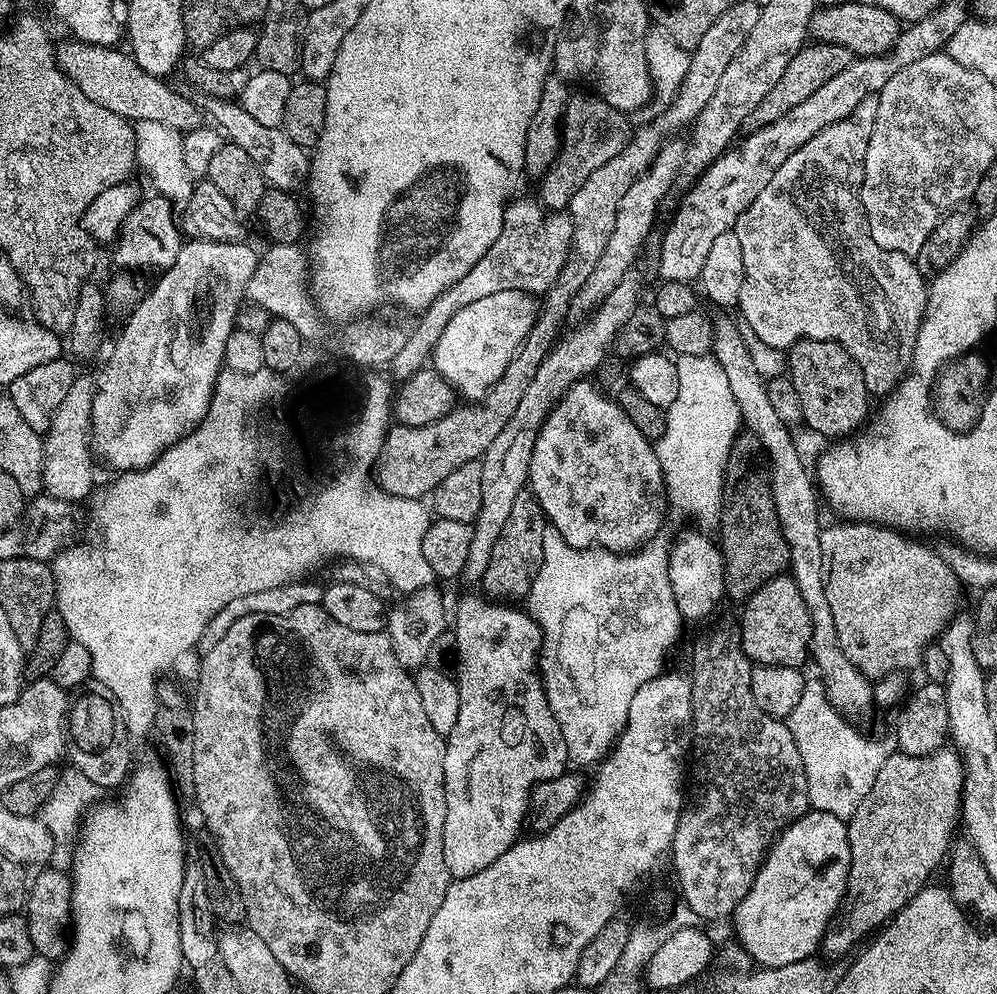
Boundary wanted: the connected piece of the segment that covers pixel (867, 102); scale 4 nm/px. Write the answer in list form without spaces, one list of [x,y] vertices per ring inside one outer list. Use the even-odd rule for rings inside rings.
[[[868,96],[862,102],[858,102],[858,106],[849,116],[834,122],[834,126],[826,126],[826,130],[814,134],[814,138],[810,138],[810,142],[806,142],[806,146],[794,150],[794,154],[790,154],[790,158],[786,158],[786,162],[782,162],[782,166],[778,166],[778,170],[774,174],[774,178],[770,178],[766,190],[762,190],[762,194],[758,194],[758,198],[754,198],[752,205],[740,215],[734,231],[738,242],[742,242],[742,264],[744,266],[744,281],[742,282],[738,312],[741,312],[742,320],[749,324],[754,334],[767,345],[783,350],[791,348],[799,340],[833,340],[838,342],[855,358],[858,366],[862,366],[862,374],[869,394],[873,397],[884,398],[904,379],[912,367],[914,346],[928,301],[928,284],[926,277],[916,269],[916,261],[913,257],[903,256],[890,250],[882,250],[882,246],[878,246],[878,242],[874,242],[864,207],[860,201],[866,146],[870,142],[870,134],[874,130],[877,114],[877,97]]]

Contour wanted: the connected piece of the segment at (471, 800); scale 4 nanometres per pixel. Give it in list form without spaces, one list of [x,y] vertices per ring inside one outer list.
[[[470,596],[454,608],[454,631],[456,633],[457,644],[454,655],[454,679],[458,686],[460,701],[458,702],[458,722],[454,722],[454,730],[444,741],[444,793],[446,794],[446,822],[444,823],[444,853],[446,854],[446,866],[449,877],[461,880],[467,876],[478,874],[478,870],[486,870],[510,846],[521,839],[523,828],[526,828],[526,817],[528,814],[528,803],[532,795],[532,789],[537,784],[553,780],[563,776],[569,767],[568,751],[566,742],[562,738],[562,730],[554,718],[554,714],[548,705],[548,699],[544,693],[544,682],[540,678],[538,667],[538,657],[540,655],[540,643],[544,640],[544,635],[540,633],[540,625],[532,619],[527,611],[519,612],[516,608],[503,608],[503,603],[489,602],[487,599],[479,600],[476,596]]]

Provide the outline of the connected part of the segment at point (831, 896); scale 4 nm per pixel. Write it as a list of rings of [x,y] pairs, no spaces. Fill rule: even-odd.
[[[808,811],[781,833],[780,839],[760,865],[760,871],[757,872],[746,898],[742,898],[735,910],[735,937],[749,957],[753,961],[757,960],[760,968],[781,968],[790,966],[790,962],[809,959],[815,953],[812,951],[821,947],[824,932],[841,911],[844,893],[848,890],[849,874],[850,842],[847,823],[834,814]]]

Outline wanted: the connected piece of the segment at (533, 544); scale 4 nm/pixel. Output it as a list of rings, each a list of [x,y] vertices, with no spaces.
[[[528,490],[520,492],[518,498],[514,498],[514,506],[510,506],[510,518],[506,518],[506,526],[502,526],[498,542],[494,542],[494,554],[490,554],[490,566],[486,566],[482,588],[489,592],[487,593],[489,597],[527,597],[534,578],[542,566],[542,538],[545,527],[544,511],[536,501],[536,497]]]

